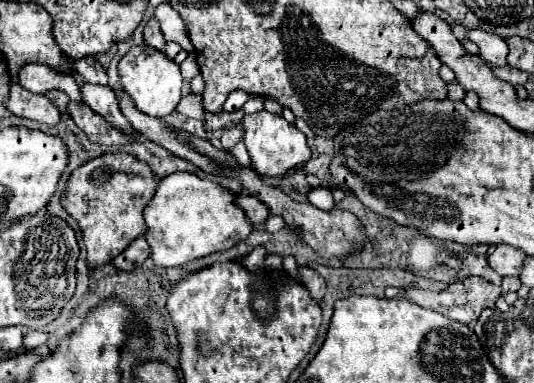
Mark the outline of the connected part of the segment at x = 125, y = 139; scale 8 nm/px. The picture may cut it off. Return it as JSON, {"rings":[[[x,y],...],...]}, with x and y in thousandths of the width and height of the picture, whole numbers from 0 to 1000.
{"rings":[[[131,266],[127,272],[127,298],[135,303],[135,313],[142,319],[142,329],[180,376],[243,376],[255,360],[251,355],[232,355],[232,345],[217,345],[217,334],[210,334],[210,324],[202,324],[199,313],[187,313],[187,303],[180,303],[180,292],[172,292],[165,282],[165,272],[150,266]]]}

